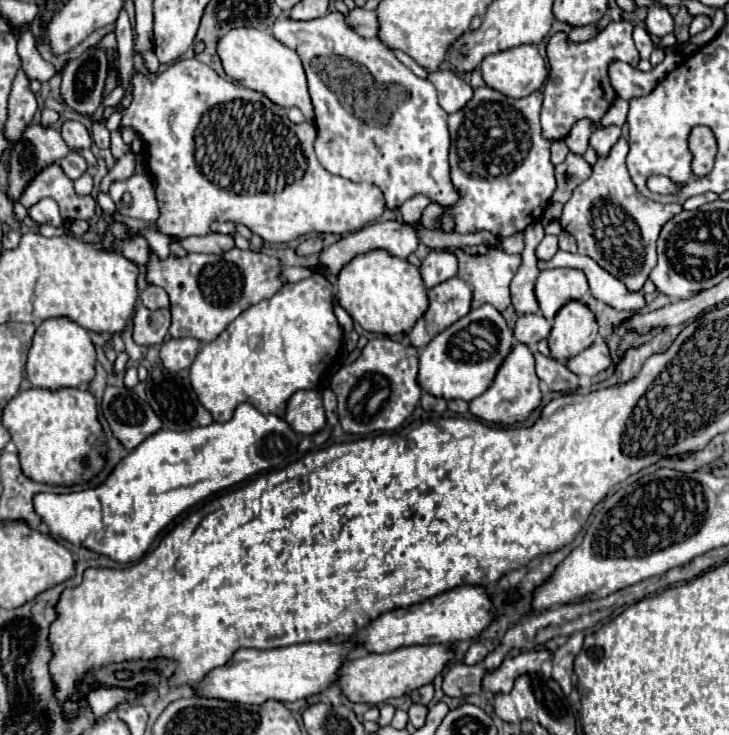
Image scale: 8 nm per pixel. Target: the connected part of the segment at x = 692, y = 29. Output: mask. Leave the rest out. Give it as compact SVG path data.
M696 16L696 18L692 20L692 24L690 24L689 27L690 36L696 36L698 32L706 30L710 24L712 24L712 20L710 20L708 16Z

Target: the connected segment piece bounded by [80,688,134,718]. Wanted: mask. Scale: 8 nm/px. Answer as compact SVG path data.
M96 688L94 692L88 694L88 700L80 702L80 704L88 704L92 708L94 716L102 718L108 710L118 706L118 702L130 702L132 698L134 698L134 694L128 690L122 690L122 688Z

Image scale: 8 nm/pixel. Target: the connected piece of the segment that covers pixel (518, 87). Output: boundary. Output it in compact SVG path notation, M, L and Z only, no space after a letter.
M532 44L516 46L516 48L510 48L510 50L486 56L480 64L480 72L482 72L486 86L490 86L490 88L494 88L494 90L498 90L498 92L502 92L504 96L510 96L510 98L530 96L534 90L538 90L544 84L544 80L548 76L544 58L538 54L536 46L532 46Z

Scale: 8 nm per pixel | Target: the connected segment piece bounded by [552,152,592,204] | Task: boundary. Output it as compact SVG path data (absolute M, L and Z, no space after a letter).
M570 152L566 156L566 160L556 166L554 176L556 176L556 184L558 186L554 190L552 200L566 204L568 198L572 196L574 188L578 184L582 184L590 176L590 172L592 172L592 166L584 160L584 156L578 156L578 154L572 154Z

